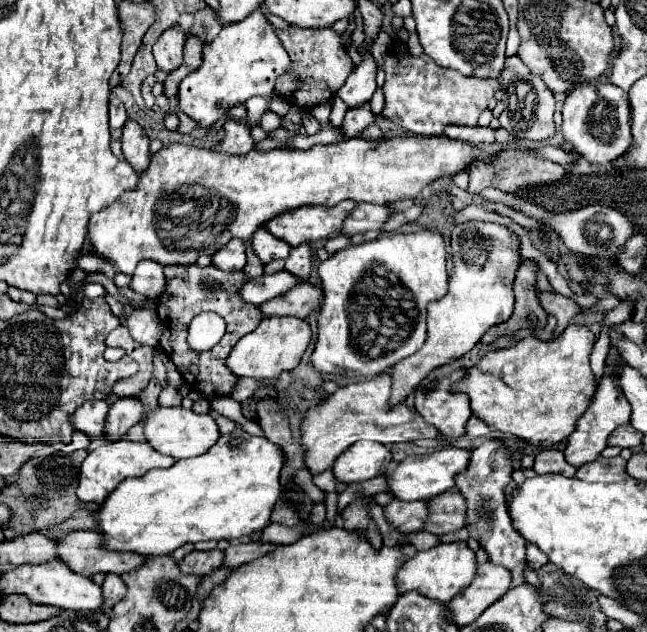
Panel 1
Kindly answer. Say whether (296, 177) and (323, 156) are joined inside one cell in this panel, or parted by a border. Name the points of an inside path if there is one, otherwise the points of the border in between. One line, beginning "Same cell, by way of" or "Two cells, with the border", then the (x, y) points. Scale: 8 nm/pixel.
Same cell, by way of (306, 164)

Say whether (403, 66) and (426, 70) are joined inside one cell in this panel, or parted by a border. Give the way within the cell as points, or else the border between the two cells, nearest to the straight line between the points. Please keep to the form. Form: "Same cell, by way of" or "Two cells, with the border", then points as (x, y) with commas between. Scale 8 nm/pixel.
Same cell, by way of (415, 62)

